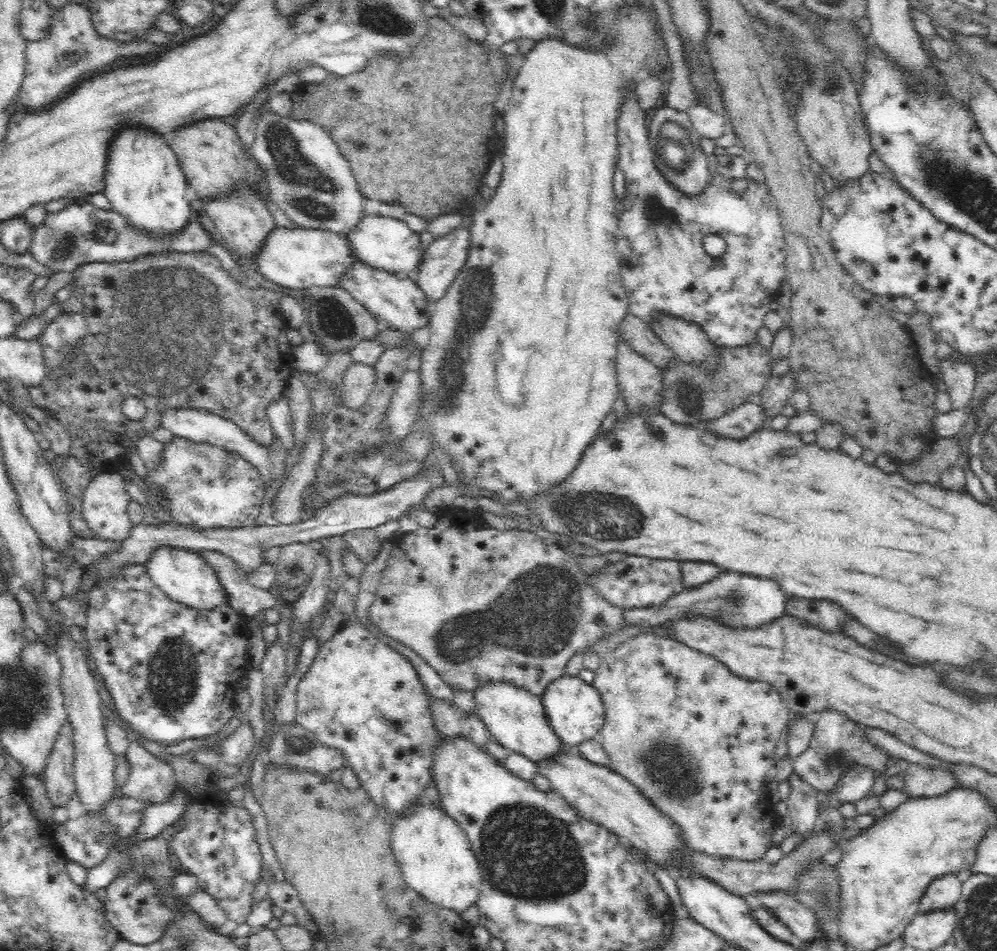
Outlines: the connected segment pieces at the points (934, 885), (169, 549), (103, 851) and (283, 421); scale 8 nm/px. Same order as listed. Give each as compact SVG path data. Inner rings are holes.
M954 872L934 878L921 896L920 912L927 913L956 904L962 892L963 882L963 874Z
M166 543L157 544L149 552L143 565L152 584L178 602L199 608L214 608L226 599L215 572L200 558L199 554L188 547Z
M74 797L69 806L69 820L64 824L50 824L48 827L53 841L67 859L78 862L84 869L95 868L106 858L114 844L128 838L140 822L140 810L144 804L127 798L114 798L113 804L100 816L90 819L82 814L79 800Z
M285 388L278 398L270 400L265 408L265 413L273 433L280 437L284 441L286 448L289 449L294 446L294 441L292 440L294 422L290 415L290 400L286 396L287 392L288 390Z

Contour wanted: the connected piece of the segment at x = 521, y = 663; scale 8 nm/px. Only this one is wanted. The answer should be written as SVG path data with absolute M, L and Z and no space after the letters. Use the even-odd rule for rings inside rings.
M455 502L453 504L450 504L448 507L442 509L439 513L436 513L437 520L436 522L429 527L421 527L418 528L418 530L409 532L402 538L402 542L398 542L398 546L392 547L390 556L386 563L386 568L383 571L380 585L377 587L377 592L375 596L375 601L370 607L370 614L368 619L368 624L374 624L376 627L378 627L384 634L387 634L390 636L390 638L400 641L405 646L410 647L413 649L416 653L418 653L434 670L442 676L442 678L451 686L457 686L458 688L462 688L462 690L468 690L471 691L480 681L486 681L486 680L494 680L494 681L506 681L506 682L512 682L518 686L523 686L525 689L529 689L531 693L534 693L535 695L540 696L542 694L543 688L549 683L552 682L555 678L561 677L565 674L565 668L566 664L568 664L570 656L574 654L576 650L582 650L585 646L588 646L589 644L592 644L596 638L599 636L602 636L604 633L609 633L610 631L613 631L614 629L617 629L620 624L620 619L622 619L622 610L621 607L618 605L612 603L610 599L607 599L604 596L604 593L592 583L591 579L589 578L589 575L584 573L584 570L582 570L582 566L580 566L580 562L578 562L578 558L575 554L573 554L571 551L567 550L564 546L556 543L556 542L548 542L546 540L543 540L538 535L535 535L534 533L530 533L528 531L520 530L520 529L511 529L508 530L508 528L493 528L488 526L485 523L485 520L481 517L479 517L478 513L476 511L466 511L465 509L462 509L459 507L458 502Z

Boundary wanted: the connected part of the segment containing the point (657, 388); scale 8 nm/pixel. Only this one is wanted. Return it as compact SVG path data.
M620 342L617 348L617 379L620 395L625 397L622 409L658 409L662 386L657 372L656 366Z

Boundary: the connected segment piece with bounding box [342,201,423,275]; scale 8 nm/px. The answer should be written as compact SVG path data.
M362 201L362 205L363 208L360 211L360 216L356 221L356 224L342 234L350 254L353 258L361 260L368 265L375 266L376 268L384 269L399 275L413 275L417 270L417 264L419 263L423 252L419 242L420 234L411 230L404 221L384 216L382 213L372 214L372 212L368 212L368 210L366 210L366 203L364 201Z

